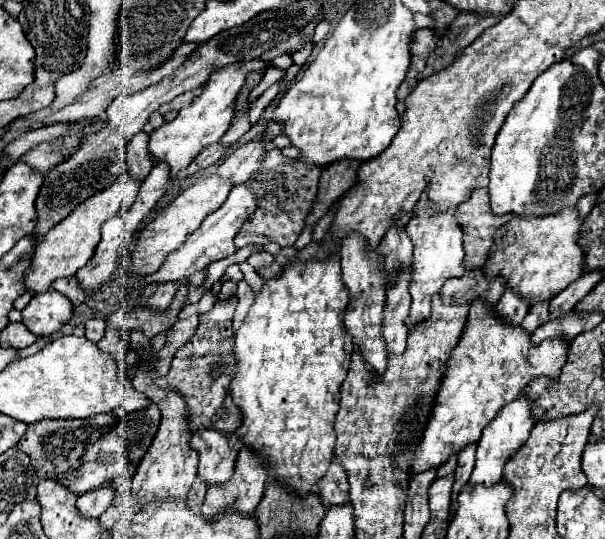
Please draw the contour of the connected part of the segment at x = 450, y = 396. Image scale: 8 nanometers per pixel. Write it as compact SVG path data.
M477 301L469 307L465 331L449 353L433 411L423 429L415 457L409 463L409 475L437 469L463 447L477 443L485 425L493 421L507 403L515 401L535 377L545 375L549 379L557 379L561 375L569 343L553 339L543 341L541 345L531 345L529 339L531 335L519 325L509 327L507 323L501 323L495 311L489 311L485 303Z

